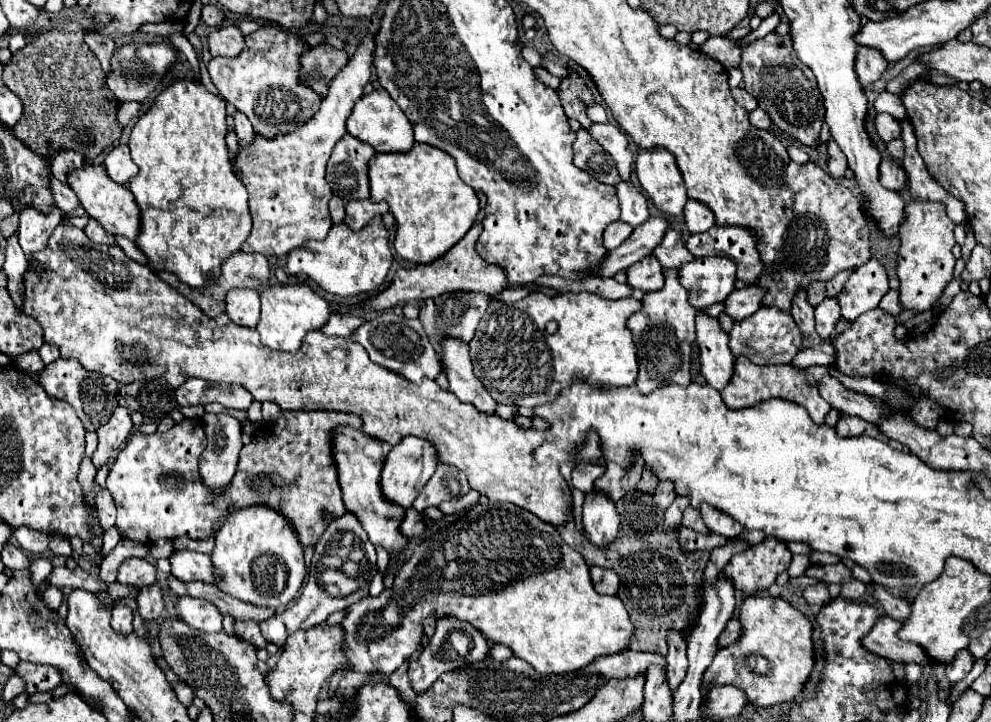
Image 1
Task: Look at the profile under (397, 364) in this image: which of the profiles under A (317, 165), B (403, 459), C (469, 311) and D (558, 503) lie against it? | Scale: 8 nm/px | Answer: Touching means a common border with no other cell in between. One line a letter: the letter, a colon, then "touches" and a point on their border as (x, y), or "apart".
A: apart
B: apart
C: touches (431, 344)
D: touches (386, 368)

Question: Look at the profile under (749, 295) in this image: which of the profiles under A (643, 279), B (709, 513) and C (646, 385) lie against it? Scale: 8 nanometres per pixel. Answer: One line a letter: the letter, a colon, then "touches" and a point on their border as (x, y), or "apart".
A: apart
B: apart
C: apart

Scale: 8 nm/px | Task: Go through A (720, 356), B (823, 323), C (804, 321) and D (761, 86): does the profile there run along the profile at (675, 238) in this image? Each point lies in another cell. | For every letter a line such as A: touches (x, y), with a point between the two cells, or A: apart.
A: apart
B: apart
C: apart
D: apart

